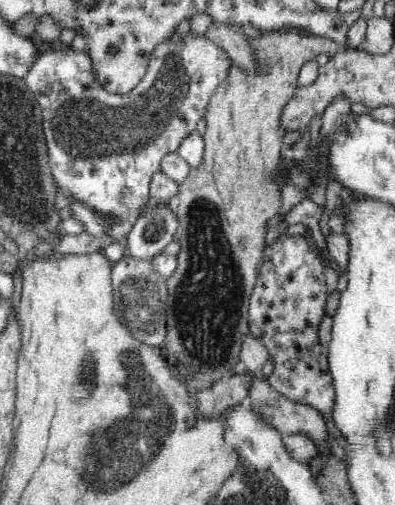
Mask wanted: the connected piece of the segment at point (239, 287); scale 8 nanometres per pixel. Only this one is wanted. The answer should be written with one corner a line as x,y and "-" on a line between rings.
297,29
294,31
282,33
270,30
261,37
247,37
258,70
248,71
231,62
226,78
217,85
205,111
202,165
190,170
186,180
179,184
178,194
174,198
173,207
179,222
177,232
180,234
180,251
176,272
166,280
170,296
166,304
168,334
163,350
172,361
184,362
185,366
192,366
197,371
187,384
193,391
209,389
221,380
223,374
230,372
239,375
247,371
239,354
244,336
249,333
250,294
254,290
258,268
267,247
264,239
266,222
278,215
282,206
280,186
270,181
274,170
279,170
280,150
288,136
281,129
282,112
299,86
297,80
302,65
314,60
318,54
327,54
332,58
339,50
335,40
310,36

